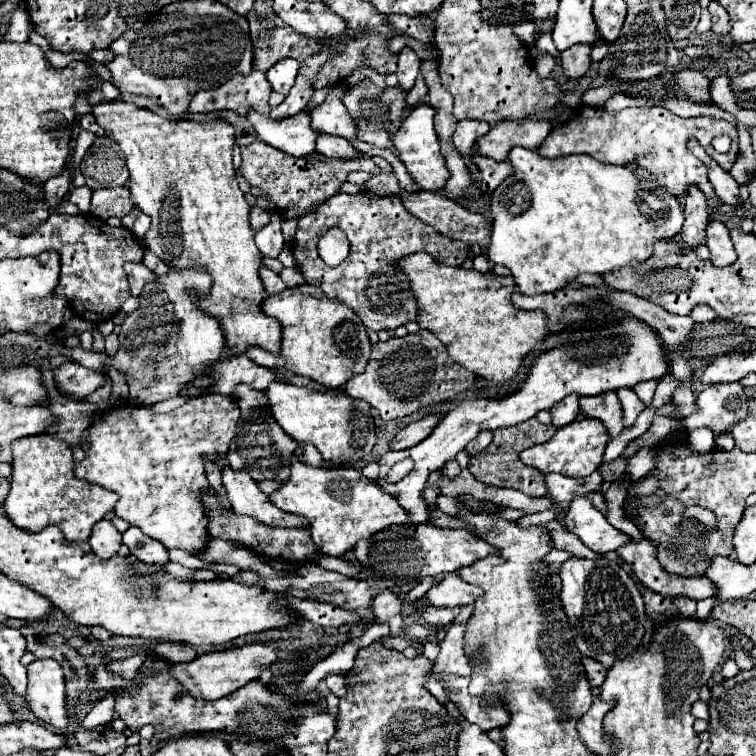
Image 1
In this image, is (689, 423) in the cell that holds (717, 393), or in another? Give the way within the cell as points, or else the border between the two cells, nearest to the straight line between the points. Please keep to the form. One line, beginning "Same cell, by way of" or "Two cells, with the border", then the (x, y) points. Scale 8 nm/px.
Same cell, by way of (707, 413)

